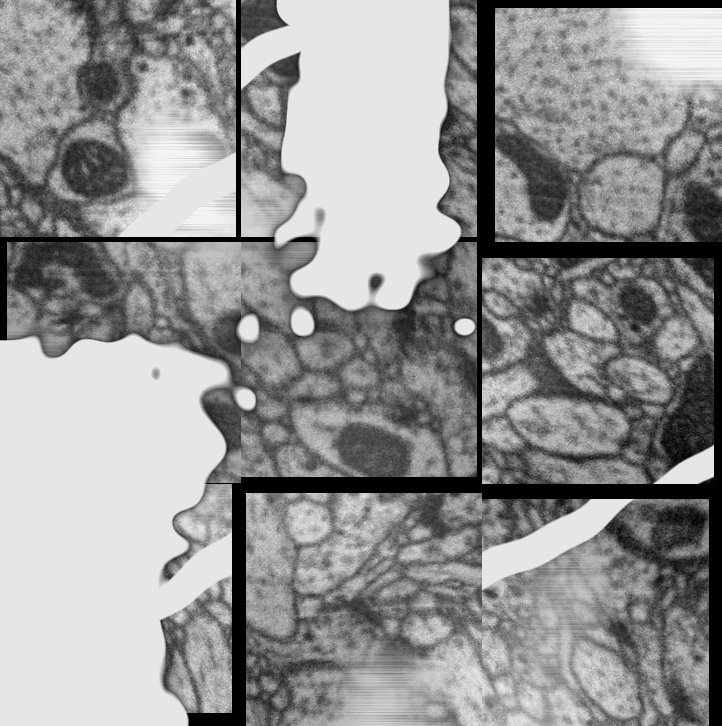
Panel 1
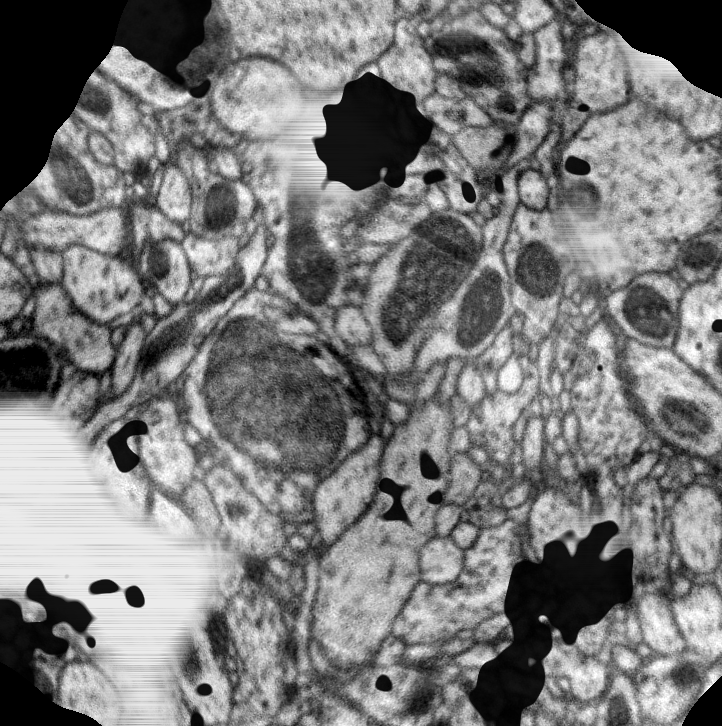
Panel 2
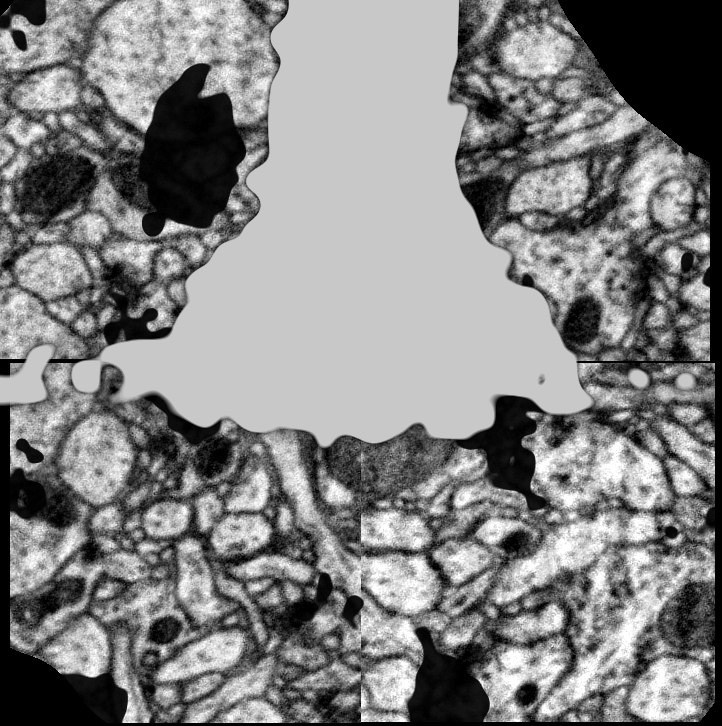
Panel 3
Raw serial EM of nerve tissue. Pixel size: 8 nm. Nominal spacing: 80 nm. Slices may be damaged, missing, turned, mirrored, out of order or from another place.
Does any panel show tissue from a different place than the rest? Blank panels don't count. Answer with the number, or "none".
none

